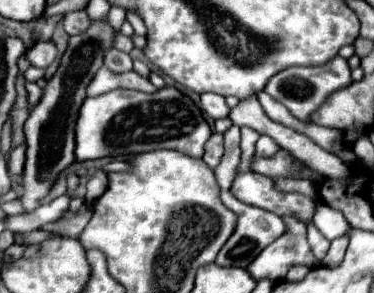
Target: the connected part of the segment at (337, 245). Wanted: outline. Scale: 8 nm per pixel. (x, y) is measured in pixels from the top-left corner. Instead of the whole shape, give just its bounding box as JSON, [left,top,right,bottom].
[323,234,349,268]

